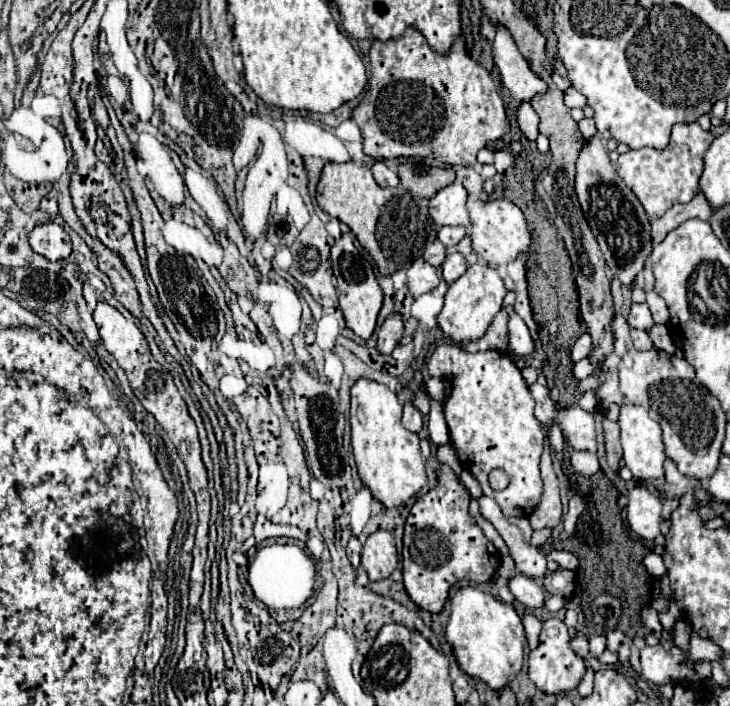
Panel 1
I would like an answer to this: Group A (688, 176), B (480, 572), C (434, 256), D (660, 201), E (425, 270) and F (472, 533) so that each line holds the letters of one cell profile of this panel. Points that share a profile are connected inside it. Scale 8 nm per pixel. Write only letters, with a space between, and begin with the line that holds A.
A D
B F
C
E

